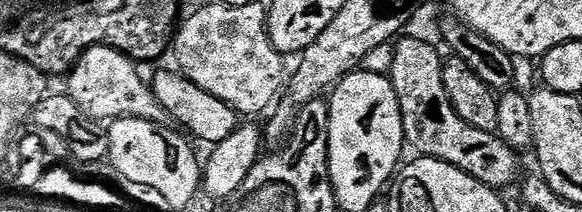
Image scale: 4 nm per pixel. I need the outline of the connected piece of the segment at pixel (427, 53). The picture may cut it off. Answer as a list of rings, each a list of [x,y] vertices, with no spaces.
[[[414,36],[406,37],[401,37],[393,47],[393,64],[388,73],[389,79],[395,88],[395,93],[398,94],[398,102],[402,110],[405,143],[411,149],[413,147],[417,151],[415,152],[417,155],[434,157],[436,160],[444,161],[448,165],[462,169],[468,176],[474,177],[478,182],[482,182],[490,189],[504,190],[507,184],[514,183],[513,185],[515,185],[521,175],[521,153],[509,146],[495,132],[477,130],[474,126],[470,126],[468,122],[459,118],[457,111],[450,105],[445,86],[442,83],[443,57],[439,56],[430,43]]]

